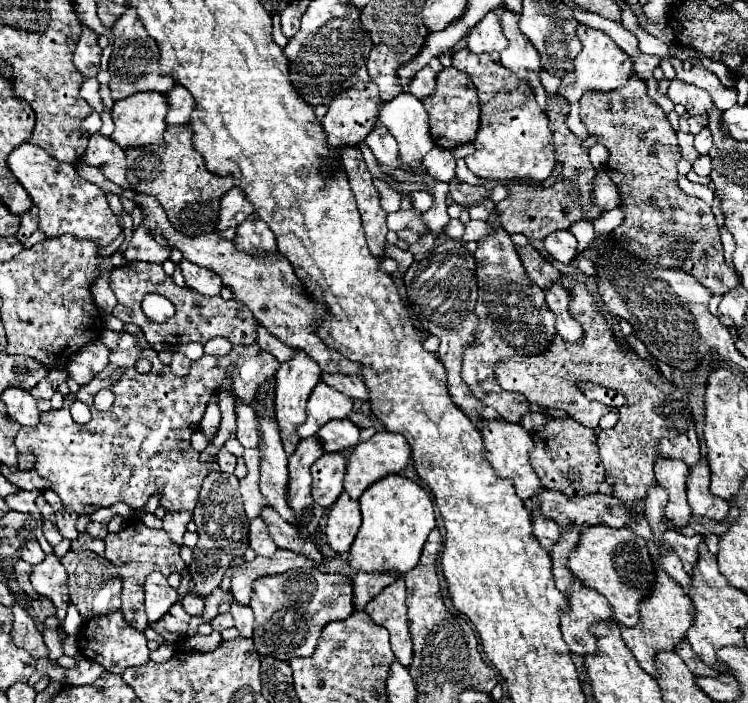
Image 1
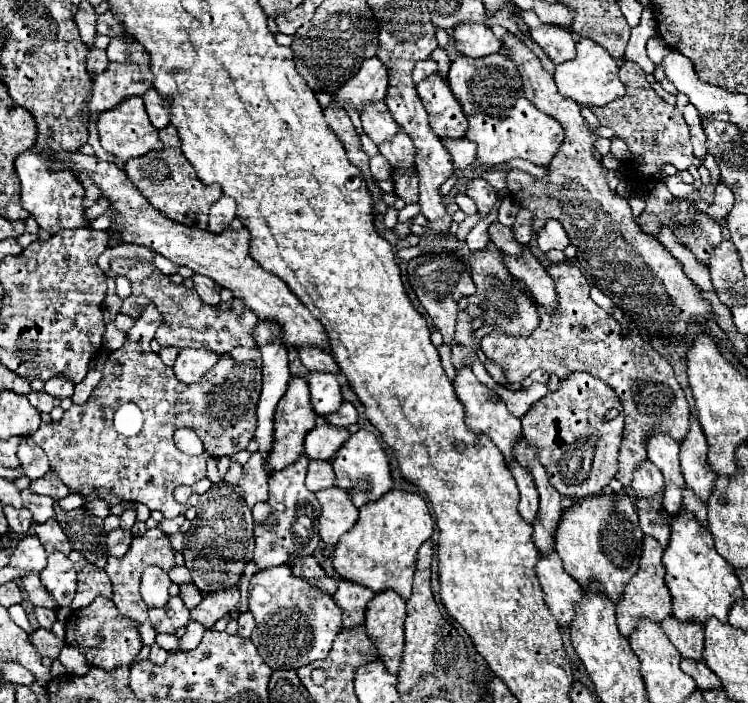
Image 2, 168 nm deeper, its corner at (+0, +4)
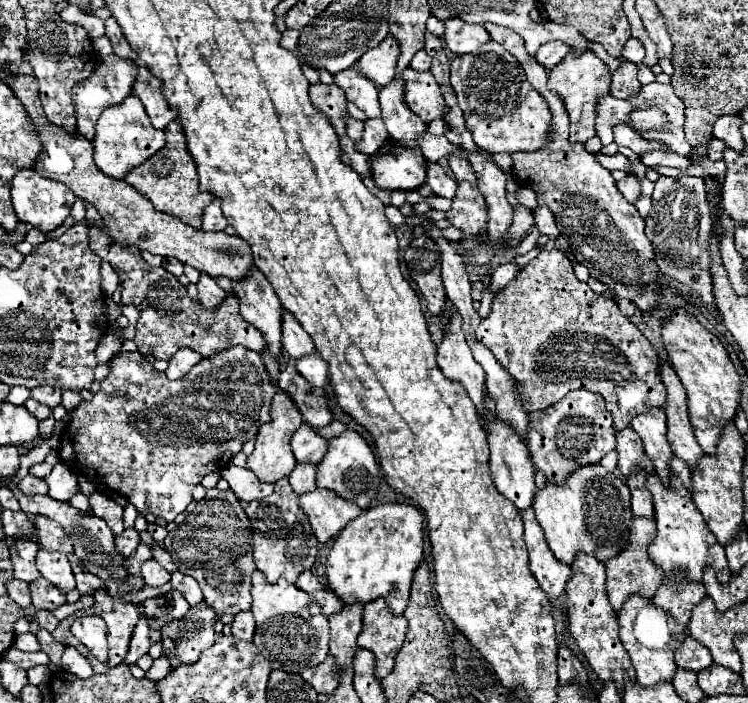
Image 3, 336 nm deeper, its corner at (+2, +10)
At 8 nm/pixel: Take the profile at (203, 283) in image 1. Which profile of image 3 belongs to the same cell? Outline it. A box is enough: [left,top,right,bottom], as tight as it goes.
[196,273,226,311]

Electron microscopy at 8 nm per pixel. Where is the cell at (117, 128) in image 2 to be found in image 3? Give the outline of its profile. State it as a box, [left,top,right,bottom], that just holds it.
[92,95,166,179]

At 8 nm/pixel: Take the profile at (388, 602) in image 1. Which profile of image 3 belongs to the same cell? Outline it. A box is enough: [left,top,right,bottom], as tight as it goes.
[358,599,406,677]

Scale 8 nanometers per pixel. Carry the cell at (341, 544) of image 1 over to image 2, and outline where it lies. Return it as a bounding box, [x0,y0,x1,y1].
[316,487,358,545]

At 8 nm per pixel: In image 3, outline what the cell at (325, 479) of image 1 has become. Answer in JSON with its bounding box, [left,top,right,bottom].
[288,465,316,495]

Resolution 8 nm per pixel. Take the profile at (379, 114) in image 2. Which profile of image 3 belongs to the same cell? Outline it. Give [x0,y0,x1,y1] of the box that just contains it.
[334,65,380,117]

